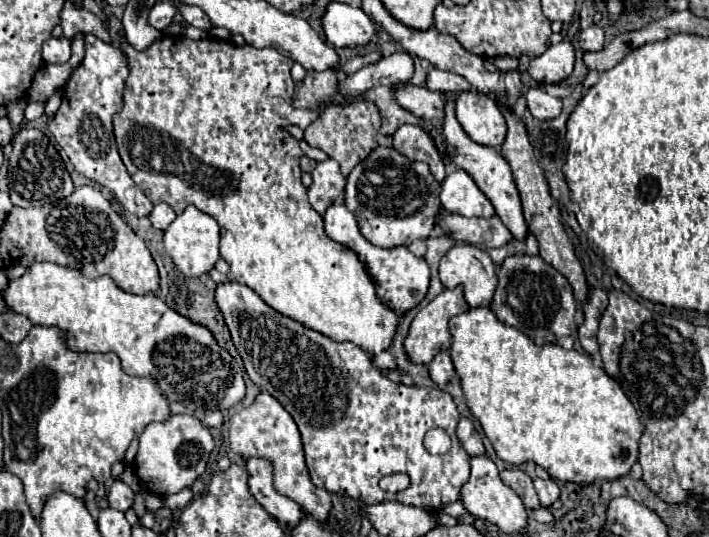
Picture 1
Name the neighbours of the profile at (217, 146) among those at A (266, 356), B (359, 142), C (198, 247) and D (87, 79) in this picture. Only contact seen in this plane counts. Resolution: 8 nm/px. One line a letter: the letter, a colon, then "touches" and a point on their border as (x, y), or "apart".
A: touches (281, 312)
B: touches (312, 122)
C: touches (212, 218)
D: touches (115, 134)

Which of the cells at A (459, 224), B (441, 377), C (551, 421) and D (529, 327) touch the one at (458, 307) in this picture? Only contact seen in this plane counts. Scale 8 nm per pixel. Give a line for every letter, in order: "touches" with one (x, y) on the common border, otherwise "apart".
A: apart
B: touches (436, 354)
C: touches (449, 328)
D: apart

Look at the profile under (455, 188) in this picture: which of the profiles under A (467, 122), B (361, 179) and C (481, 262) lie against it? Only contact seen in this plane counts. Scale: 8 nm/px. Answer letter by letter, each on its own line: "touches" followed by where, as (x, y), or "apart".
A: apart
B: touches (440, 195)
C: apart

